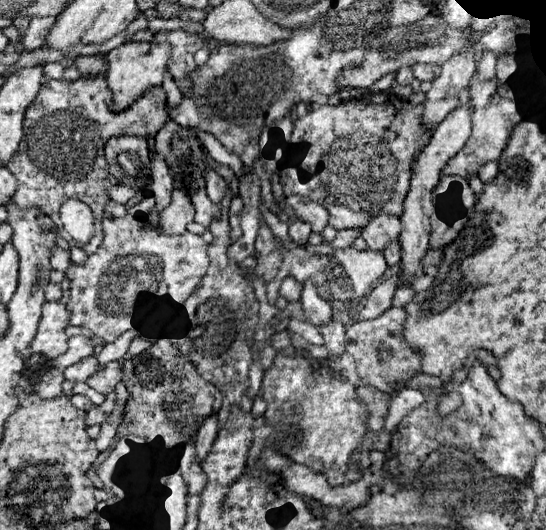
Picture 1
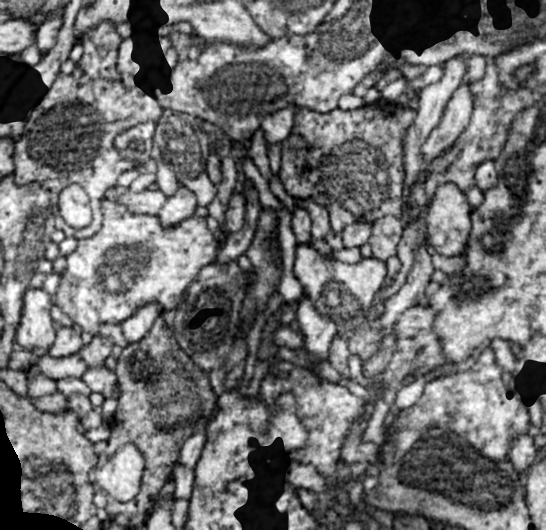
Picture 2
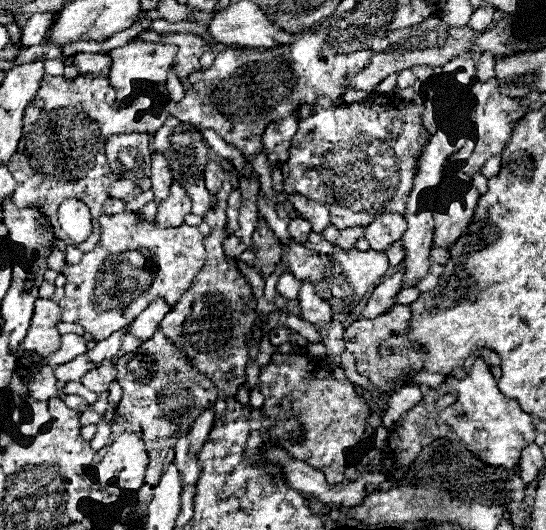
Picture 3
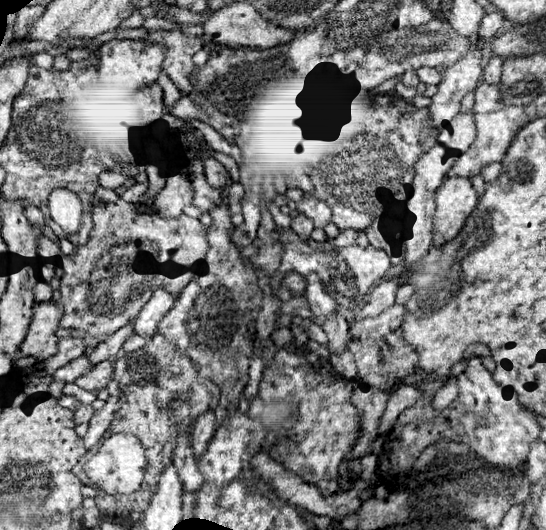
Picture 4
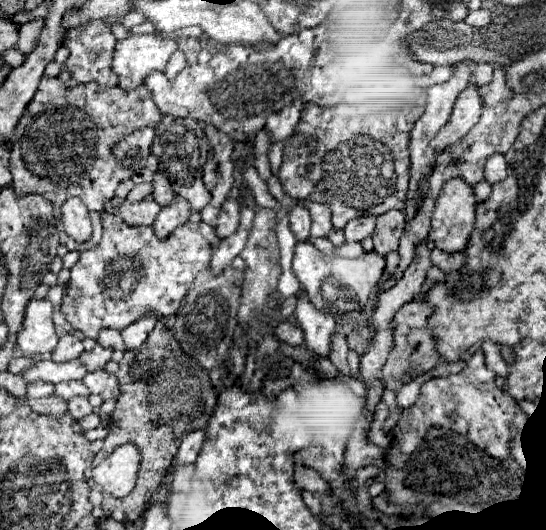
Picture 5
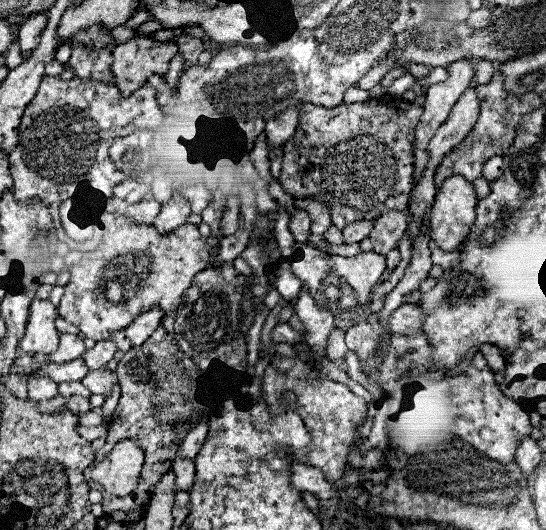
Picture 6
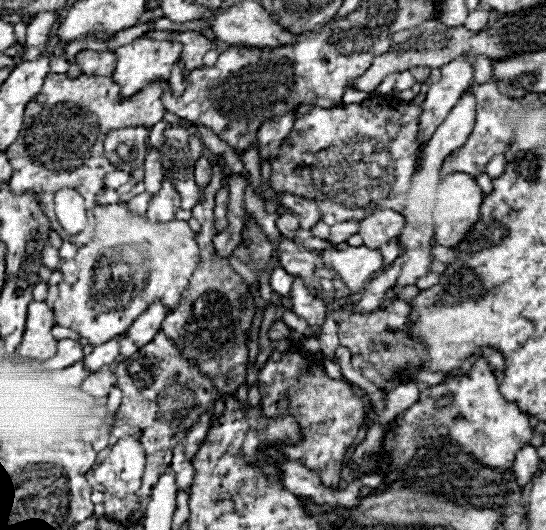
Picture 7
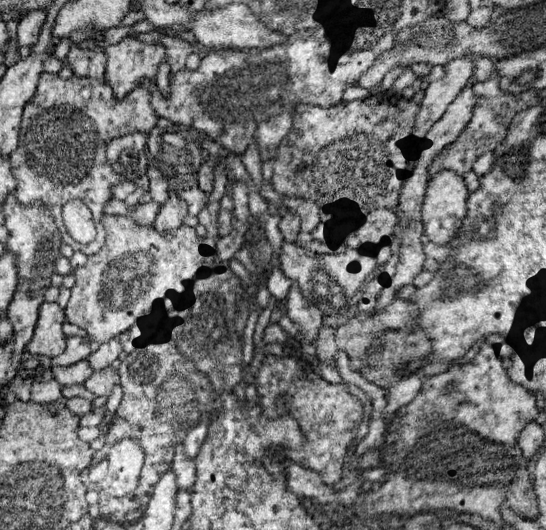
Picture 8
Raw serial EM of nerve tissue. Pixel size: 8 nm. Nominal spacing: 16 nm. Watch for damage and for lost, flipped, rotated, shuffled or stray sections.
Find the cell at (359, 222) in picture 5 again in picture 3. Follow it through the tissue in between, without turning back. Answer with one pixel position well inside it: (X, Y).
(348, 239)

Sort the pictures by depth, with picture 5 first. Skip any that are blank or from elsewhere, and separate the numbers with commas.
5, 2, 6, 8, 7, 3, 1, 4

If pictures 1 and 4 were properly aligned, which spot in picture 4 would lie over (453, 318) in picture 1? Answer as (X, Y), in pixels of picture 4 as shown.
(452, 314)

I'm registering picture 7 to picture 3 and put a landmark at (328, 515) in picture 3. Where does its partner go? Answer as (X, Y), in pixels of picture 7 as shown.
(324, 517)

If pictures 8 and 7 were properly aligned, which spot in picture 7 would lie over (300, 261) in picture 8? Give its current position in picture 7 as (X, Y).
(301, 257)

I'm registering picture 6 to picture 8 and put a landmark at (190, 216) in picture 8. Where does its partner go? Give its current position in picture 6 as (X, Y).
(193, 214)

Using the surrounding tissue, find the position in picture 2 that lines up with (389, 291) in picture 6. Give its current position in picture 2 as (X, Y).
(393, 296)

